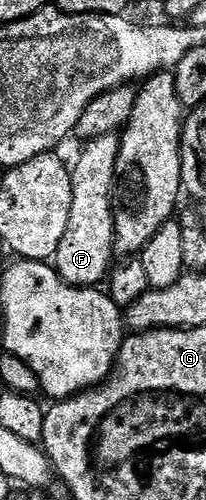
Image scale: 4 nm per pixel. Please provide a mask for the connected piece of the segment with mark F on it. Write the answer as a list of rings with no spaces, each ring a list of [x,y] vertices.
[[[117,134],[99,136],[94,142],[84,143],[85,151],[78,156],[77,163],[72,163],[71,212],[55,257],[57,274],[69,286],[100,287],[114,265],[113,177],[120,148],[121,140]]]

